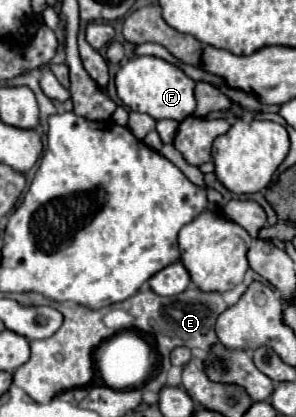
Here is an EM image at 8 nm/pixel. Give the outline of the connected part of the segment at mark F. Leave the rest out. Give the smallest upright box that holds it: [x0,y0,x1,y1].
[115,56,195,122]

